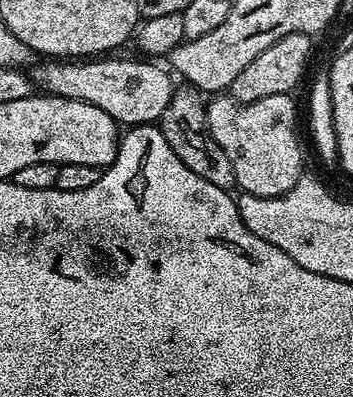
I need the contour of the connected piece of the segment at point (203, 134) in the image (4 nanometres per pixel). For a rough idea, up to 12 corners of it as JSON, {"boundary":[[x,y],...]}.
{"boundary":[[179,85],[159,128],[192,174],[227,190],[232,162],[206,129],[206,102]]}

